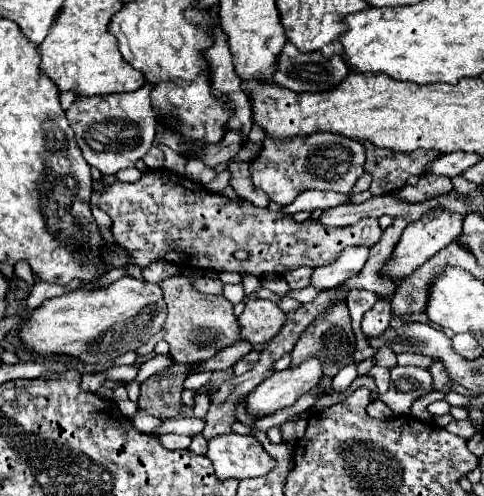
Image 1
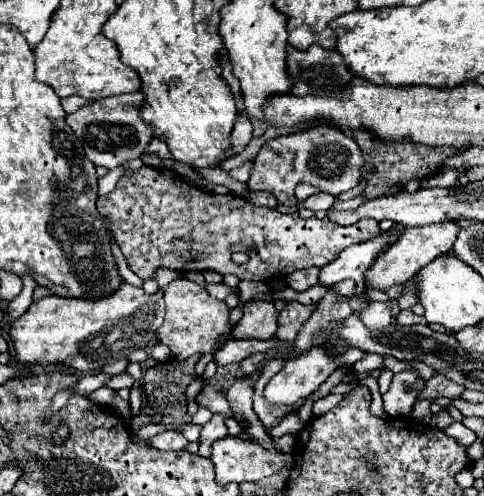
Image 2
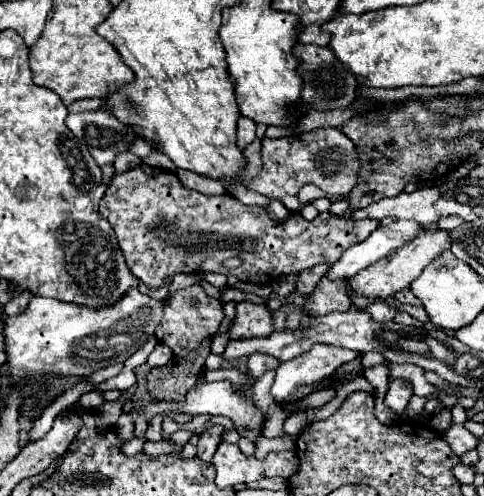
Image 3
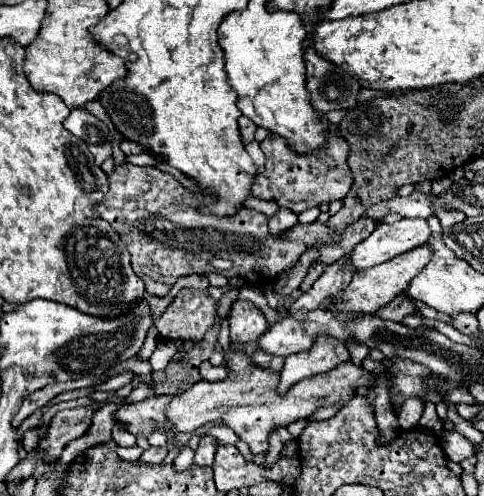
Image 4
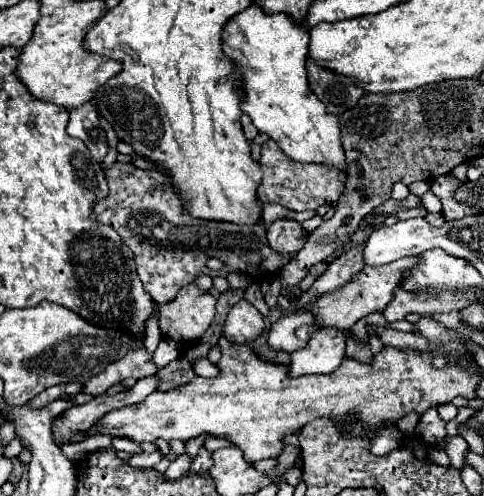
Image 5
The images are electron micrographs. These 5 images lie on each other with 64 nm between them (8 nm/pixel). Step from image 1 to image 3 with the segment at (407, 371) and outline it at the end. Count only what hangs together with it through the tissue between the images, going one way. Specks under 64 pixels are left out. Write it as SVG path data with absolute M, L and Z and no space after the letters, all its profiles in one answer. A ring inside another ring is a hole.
M394 378L390 382L390 388L388 388L386 396L384 396L384 404L394 414L404 416L406 414L406 408L408 408L408 402L410 402L412 396L414 396L412 382L406 380L406 378Z

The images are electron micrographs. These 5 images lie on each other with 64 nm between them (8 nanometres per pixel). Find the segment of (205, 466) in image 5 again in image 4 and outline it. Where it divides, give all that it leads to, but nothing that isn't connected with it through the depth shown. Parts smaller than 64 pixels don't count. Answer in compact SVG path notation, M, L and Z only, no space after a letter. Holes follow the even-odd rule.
M202 436L200 446L196 450L196 456L194 456L194 462L200 464L200 466L212 466L216 448L218 448L218 444L216 444L214 436Z

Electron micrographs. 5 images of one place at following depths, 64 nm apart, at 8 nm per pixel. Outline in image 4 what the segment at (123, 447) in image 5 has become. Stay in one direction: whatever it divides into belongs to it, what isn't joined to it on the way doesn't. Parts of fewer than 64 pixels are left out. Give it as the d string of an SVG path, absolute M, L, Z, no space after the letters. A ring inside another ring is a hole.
M116 424L114 426L112 438L121 447L136 446L136 436L127 431L123 424Z

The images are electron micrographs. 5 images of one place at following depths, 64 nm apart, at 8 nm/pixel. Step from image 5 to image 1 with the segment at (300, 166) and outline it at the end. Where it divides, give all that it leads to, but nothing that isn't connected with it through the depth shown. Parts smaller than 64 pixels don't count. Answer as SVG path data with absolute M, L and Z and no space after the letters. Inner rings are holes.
M320 132L320 136L308 136L308 140L284 140L284 144L276 144L276 140L266 138L260 154L250 162L250 176L252 184L264 190L270 202L286 206L304 190L334 190L348 194L362 176L364 162L364 146L356 140L348 140L346 136Z

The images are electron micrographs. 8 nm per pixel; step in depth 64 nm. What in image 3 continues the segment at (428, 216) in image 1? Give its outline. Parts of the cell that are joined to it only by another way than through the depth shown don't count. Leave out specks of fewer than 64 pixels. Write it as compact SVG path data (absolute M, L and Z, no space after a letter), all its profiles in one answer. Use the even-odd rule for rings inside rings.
M422 230L414 240L408 240L406 244L402 244L402 248L396 248L390 256L380 258L376 264L372 264L370 268L364 268L364 272L358 272L350 284L352 290L356 294L362 296L374 296L374 298L388 298L394 296L398 290L404 290L412 284L412 280L422 272L422 268L426 268L428 262L432 262L436 256L440 256L440 252L450 250L452 246L452 238L448 230Z

